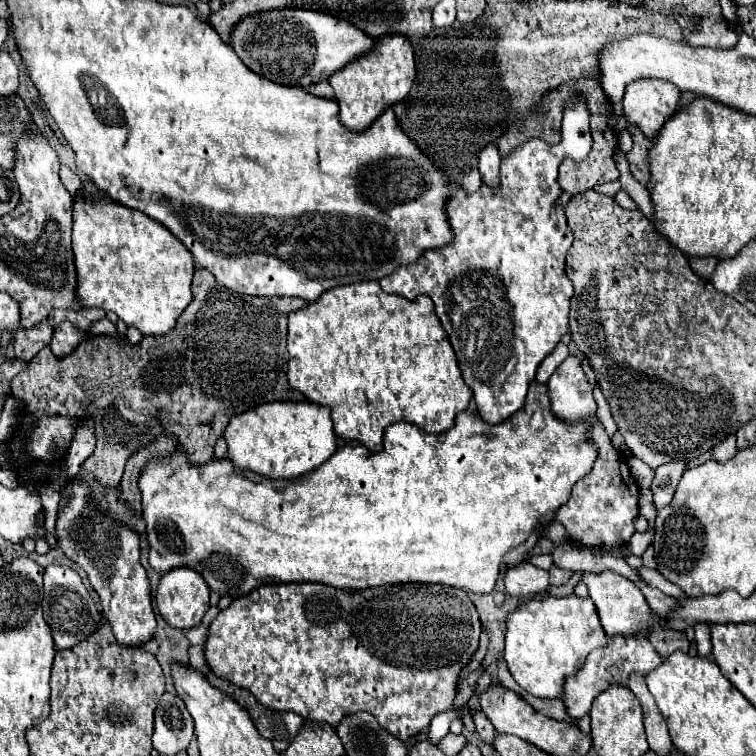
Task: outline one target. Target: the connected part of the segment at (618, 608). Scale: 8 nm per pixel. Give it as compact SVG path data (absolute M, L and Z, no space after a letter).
M602 571L598 575L586 573L582 581L588 585L590 597L592 597L598 617L600 617L600 623L608 637L612 637L616 633L638 633L638 627L646 627L646 625L660 625L660 619L652 615L650 605L648 605L646 597L642 595L642 591L632 581L622 577L620 573L616 573L616 571Z

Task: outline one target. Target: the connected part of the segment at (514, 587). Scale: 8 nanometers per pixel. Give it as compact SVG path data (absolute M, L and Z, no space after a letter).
M528 561L520 563L514 569L506 571L506 591L514 597L536 597L548 589L548 571L530 565Z

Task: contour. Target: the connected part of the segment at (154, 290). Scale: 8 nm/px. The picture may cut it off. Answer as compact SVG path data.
M84 183L76 197L72 249L78 271L78 301L84 307L102 307L104 311L114 311L126 325L138 327L142 335L162 335L174 329L180 313L192 301L190 285L196 271L192 253L168 229L164 229L164 225L140 211L102 201L98 197L98 189L90 187L88 183Z

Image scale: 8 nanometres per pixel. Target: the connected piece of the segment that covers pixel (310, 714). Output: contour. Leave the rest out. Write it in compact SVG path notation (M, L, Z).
M320 583L264 585L256 591L252 591L250 595L236 597L228 609L218 613L218 617L210 625L210 633L208 633L208 641L206 641L206 661L216 675L232 681L238 687L252 691L256 695L256 699L268 709L294 711L294 713L302 715L304 719L326 721L332 727L336 727L340 723L340 719L346 715L352 715L356 711L370 711L386 731L390 731L400 741L406 741L412 735L428 729L430 719L436 713L452 709L454 699L456 699L456 685L458 685L460 669L470 661L472 653L478 649L480 633L482 633L482 625L480 625L478 611L476 611L474 603L468 599L466 591L454 589L454 587L426 585L426 583L398 583L398 585L382 585L382 587L368 587L368 589L360 589L360 591L350 591L350 589L336 589L336 587L320 585Z

